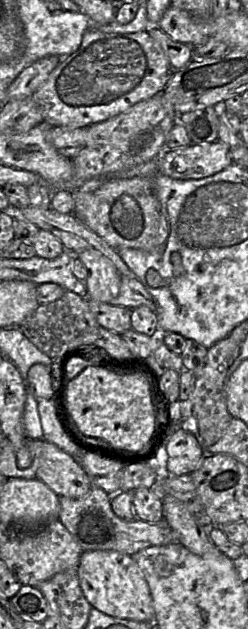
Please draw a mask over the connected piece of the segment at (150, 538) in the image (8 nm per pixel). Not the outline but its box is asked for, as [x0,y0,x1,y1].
[58,487,178,556]

